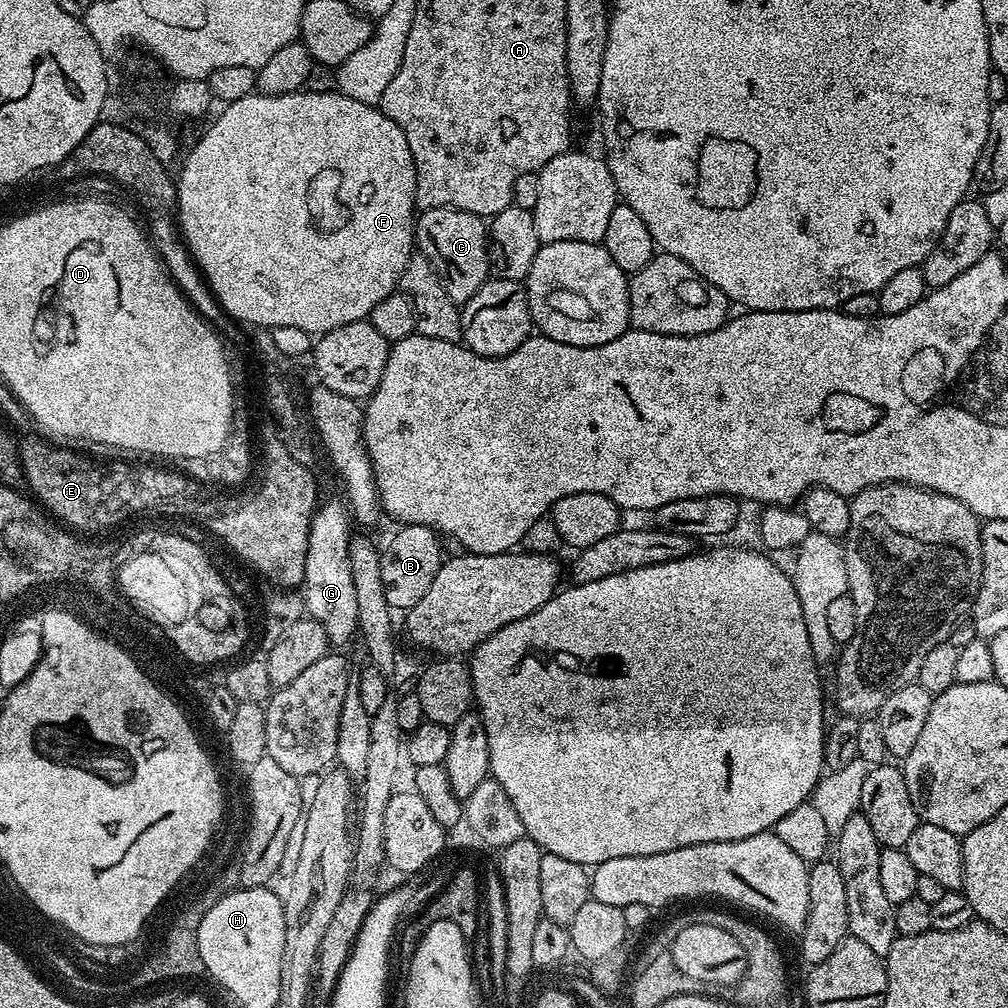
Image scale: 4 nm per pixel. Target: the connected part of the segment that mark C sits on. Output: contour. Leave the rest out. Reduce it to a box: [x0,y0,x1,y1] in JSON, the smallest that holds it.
[414,208,489,306]

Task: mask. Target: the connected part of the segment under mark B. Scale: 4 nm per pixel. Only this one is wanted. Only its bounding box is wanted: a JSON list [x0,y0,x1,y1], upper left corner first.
[380,524,442,610]

